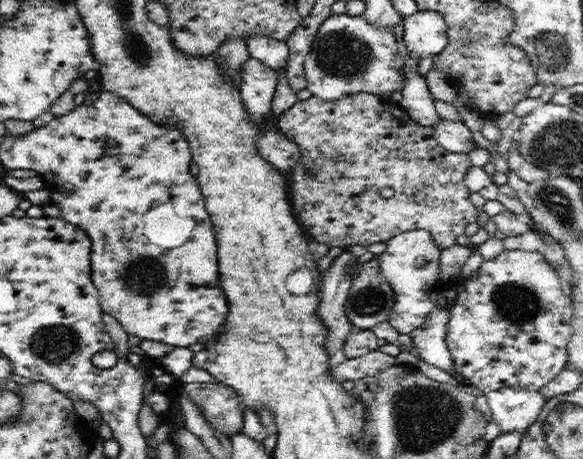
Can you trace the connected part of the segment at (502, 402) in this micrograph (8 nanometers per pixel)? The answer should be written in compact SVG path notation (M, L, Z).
M506 388L485 394L492 412L492 418L498 426L499 434L516 433L524 437L528 428L536 423L542 411L545 397L539 391L522 390L522 388Z

